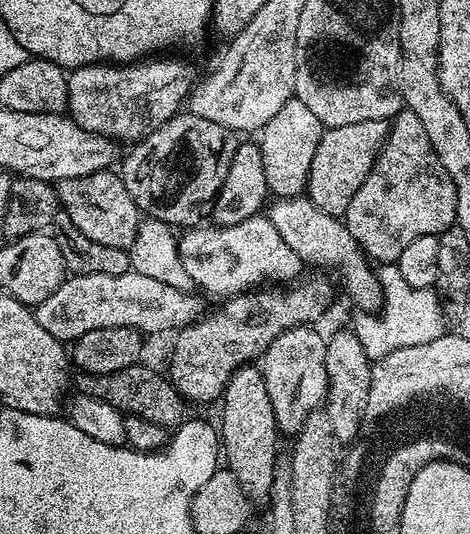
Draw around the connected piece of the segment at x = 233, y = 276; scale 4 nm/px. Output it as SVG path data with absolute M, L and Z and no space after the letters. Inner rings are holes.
M265 214L248 217L248 221L240 221L240 225L206 226L183 230L178 235L178 248L180 261L184 261L184 273L188 273L194 287L207 296L229 297L243 295L245 291L253 291L263 285L290 285L303 274L302 260L288 249L284 237L280 237L276 225L272 225Z

